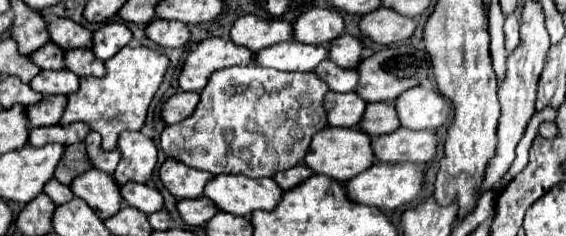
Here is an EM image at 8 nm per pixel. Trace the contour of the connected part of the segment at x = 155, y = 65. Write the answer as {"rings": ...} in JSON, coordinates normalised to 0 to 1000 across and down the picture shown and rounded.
{"rings":[[[221,191],[217,208],[210,208],[210,225],[203,225],[196,250],[186,258],[186,301],[189,301],[186,326],[140,335],[140,377],[118,403],[115,479],[104,530],[122,530],[133,513],[154,521],[161,555],[171,555],[182,581],[178,623],[186,640],[203,631],[207,581],[214,555],[246,555],[253,538],[263,428],[281,377],[288,318],[295,301],[295,275],[299,275],[299,250],[281,216]]]}

